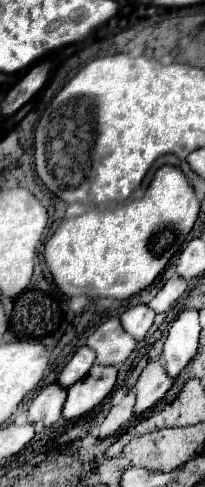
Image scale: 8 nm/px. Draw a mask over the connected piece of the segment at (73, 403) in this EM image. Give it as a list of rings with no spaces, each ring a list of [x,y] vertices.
[[[92,366],[84,380],[78,380],[68,388],[68,400],[64,404],[62,416],[66,420],[72,420],[98,406],[112,392],[116,384],[116,374],[116,366]]]

